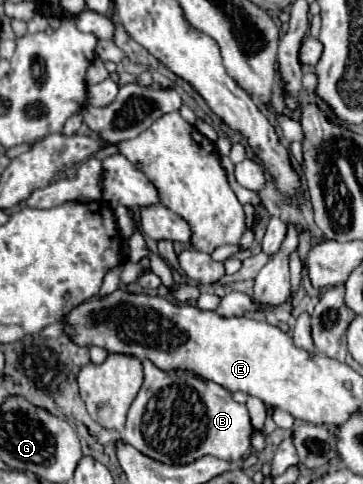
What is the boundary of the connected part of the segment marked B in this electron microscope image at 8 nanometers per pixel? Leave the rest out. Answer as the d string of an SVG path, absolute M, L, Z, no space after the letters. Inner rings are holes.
M142 361L142 365L144 385L128 411L122 437L128 445L166 465L186 465L204 455L236 463L252 451L248 409L246 405L236 403L230 391L196 375L178 381L172 373L160 371L150 361Z

